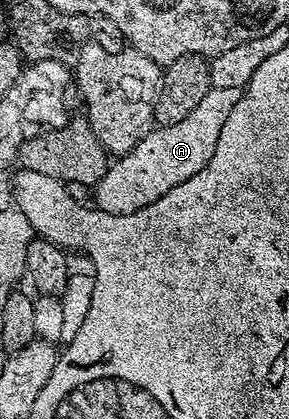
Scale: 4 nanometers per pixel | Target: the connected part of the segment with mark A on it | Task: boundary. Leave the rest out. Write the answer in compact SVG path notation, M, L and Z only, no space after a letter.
M210 89L183 121L157 127L150 135L142 134L131 150L113 161L117 163L106 166L104 177L95 185L96 210L106 216L136 215L139 209L149 207L151 201L159 201L163 193L171 193L175 185L183 185L183 181L195 177L207 165L234 102L234 92Z

